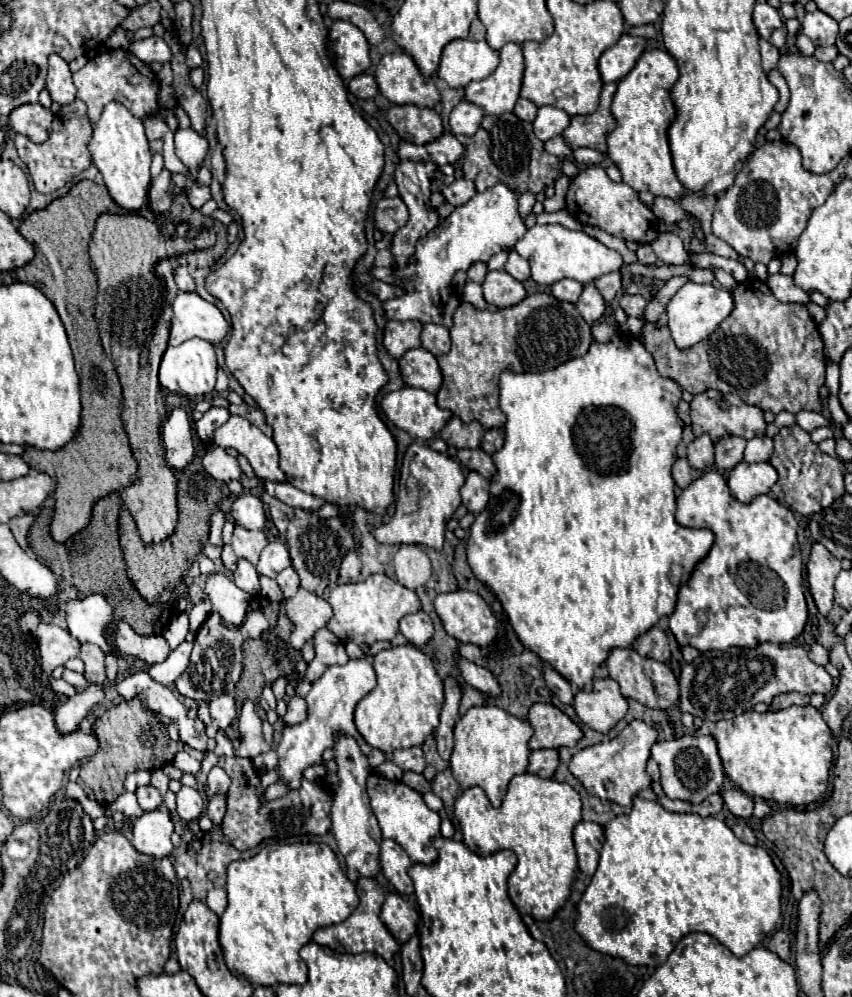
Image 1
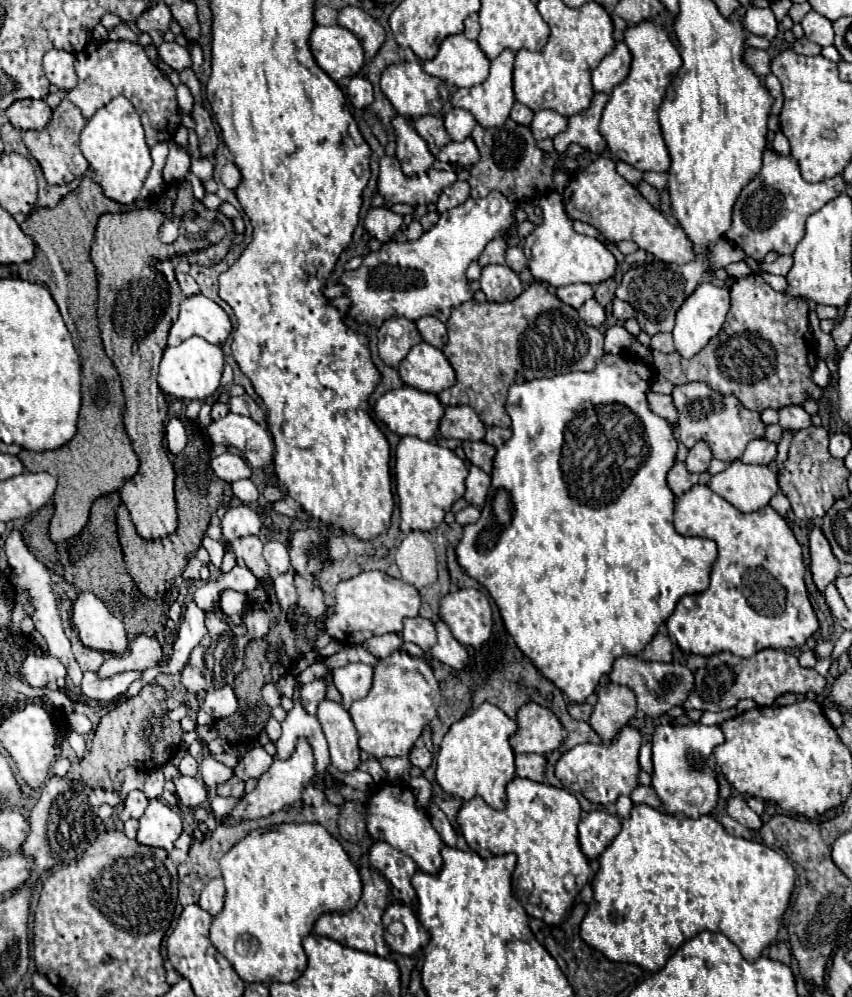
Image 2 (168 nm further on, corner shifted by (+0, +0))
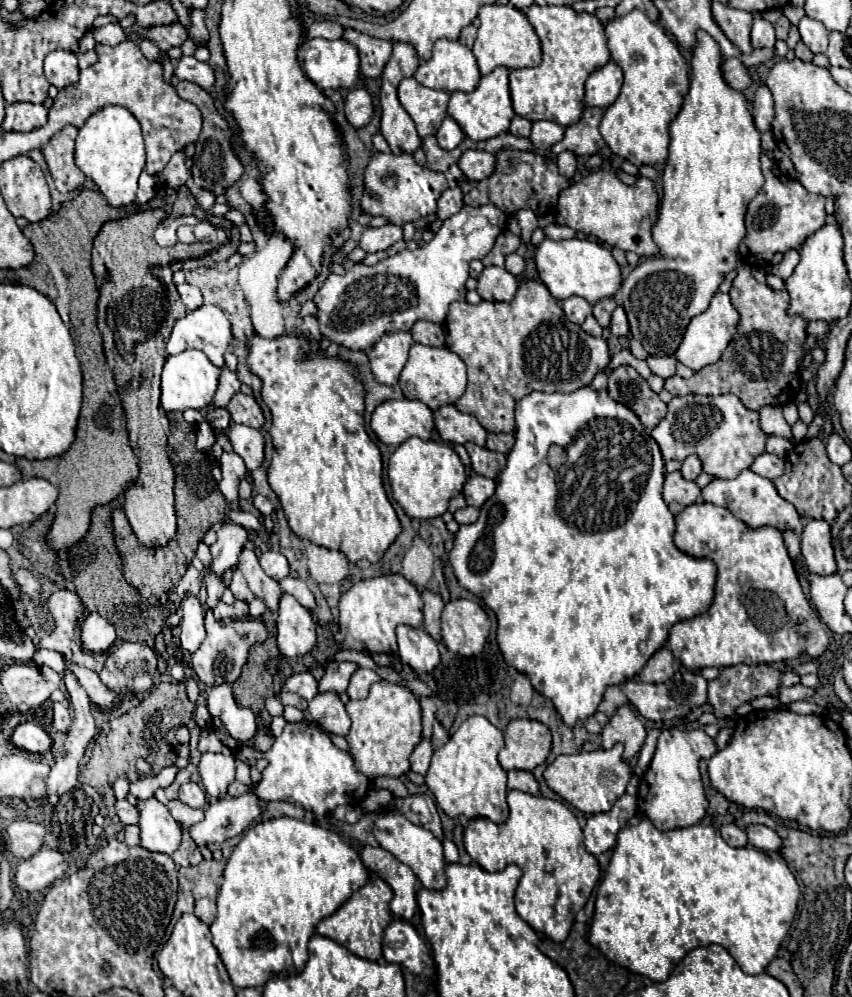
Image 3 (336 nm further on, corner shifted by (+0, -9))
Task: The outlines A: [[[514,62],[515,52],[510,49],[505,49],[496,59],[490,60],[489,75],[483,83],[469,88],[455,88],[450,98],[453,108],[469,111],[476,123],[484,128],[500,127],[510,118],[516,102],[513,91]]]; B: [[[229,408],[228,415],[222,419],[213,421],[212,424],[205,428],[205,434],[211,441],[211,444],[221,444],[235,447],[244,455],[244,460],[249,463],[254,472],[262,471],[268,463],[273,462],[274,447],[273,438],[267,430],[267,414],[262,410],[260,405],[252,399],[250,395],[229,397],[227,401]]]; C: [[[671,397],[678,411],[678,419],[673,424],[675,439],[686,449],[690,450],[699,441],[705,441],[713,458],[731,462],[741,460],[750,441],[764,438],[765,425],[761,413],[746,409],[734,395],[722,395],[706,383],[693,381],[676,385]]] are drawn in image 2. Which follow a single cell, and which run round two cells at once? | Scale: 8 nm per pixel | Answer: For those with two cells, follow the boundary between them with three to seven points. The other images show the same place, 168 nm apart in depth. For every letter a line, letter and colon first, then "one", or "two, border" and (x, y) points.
A: one
B: two, border (229, 412), (247, 415), (266, 428)
C: one

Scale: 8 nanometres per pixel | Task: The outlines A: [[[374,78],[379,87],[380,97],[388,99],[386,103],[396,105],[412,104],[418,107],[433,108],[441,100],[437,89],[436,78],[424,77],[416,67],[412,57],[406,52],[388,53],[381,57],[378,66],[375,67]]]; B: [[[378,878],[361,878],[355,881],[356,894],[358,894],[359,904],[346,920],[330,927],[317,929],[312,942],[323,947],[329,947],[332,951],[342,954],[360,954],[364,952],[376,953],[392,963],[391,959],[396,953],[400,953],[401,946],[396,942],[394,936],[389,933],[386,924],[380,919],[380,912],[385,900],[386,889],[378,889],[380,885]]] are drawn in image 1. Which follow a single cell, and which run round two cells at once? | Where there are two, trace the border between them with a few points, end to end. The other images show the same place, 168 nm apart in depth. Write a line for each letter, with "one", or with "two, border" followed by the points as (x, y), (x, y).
A: one
B: one

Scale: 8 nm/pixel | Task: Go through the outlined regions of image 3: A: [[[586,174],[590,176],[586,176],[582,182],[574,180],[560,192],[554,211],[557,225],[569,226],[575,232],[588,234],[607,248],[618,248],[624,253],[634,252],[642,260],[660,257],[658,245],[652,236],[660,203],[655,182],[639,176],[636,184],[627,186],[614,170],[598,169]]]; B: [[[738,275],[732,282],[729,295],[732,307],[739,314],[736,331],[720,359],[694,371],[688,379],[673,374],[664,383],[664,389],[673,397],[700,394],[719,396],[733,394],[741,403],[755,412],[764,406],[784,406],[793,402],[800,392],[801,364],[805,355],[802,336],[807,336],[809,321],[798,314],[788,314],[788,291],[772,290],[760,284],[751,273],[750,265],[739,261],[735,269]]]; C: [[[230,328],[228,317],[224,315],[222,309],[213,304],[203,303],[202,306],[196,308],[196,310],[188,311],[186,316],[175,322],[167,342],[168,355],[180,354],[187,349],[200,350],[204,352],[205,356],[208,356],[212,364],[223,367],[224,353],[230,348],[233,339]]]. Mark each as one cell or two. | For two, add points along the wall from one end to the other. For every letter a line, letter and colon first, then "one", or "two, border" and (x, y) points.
A: one
B: one
C: one

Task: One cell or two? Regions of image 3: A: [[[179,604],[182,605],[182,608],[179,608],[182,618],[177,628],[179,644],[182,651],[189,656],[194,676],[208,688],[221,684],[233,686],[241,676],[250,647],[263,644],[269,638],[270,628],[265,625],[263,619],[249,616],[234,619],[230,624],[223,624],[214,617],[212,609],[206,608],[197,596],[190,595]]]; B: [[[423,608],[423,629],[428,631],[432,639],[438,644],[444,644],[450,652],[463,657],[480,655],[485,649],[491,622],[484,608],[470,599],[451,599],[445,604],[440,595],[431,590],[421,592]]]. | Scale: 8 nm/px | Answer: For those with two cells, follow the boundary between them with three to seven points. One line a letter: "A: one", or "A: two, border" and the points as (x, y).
A: two, border (206, 608), (204, 611), (205, 637), (189, 656)
B: two, border (445, 604), (440, 616), (440, 632), (443, 643)

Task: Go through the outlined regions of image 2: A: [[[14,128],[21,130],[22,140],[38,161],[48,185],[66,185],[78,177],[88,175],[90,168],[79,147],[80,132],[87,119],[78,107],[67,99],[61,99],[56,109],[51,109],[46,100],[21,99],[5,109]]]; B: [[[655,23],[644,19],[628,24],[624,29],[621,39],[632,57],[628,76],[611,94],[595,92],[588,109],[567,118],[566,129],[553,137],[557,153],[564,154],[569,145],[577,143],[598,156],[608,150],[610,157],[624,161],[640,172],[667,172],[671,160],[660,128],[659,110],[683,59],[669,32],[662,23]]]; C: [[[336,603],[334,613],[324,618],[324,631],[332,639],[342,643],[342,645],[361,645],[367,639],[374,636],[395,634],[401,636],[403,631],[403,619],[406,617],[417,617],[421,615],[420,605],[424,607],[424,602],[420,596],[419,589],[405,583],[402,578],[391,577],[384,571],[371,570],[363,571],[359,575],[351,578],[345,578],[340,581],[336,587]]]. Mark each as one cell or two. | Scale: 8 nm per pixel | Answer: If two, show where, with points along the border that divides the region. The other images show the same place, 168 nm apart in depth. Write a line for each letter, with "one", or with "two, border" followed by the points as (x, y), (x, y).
A: two, border (52, 109), (45, 126), (39, 129), (22, 131)
B: two, border (610, 94), (603, 107), (598, 126), (607, 149)
C: one

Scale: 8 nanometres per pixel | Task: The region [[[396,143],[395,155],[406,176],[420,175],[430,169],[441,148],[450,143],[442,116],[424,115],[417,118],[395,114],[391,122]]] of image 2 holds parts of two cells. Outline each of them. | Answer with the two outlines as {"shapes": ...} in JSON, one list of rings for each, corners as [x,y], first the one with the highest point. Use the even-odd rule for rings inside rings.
{"shapes":[[[[396,113],[391,125],[396,143],[395,155],[405,175],[420,175],[430,169],[436,156],[430,153],[427,142],[416,131],[413,118]]],[[[424,115],[413,118],[413,126],[420,136],[427,142],[430,153],[438,156],[441,148],[450,143],[449,135],[444,127],[442,116]]]]}

